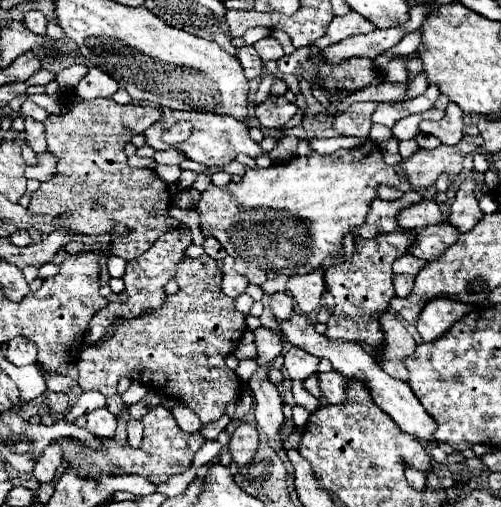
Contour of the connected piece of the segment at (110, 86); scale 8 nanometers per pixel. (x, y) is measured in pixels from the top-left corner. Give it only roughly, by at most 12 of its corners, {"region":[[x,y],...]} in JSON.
{"region":[[88,68],[76,94],[84,100],[112,98],[118,82]]}

